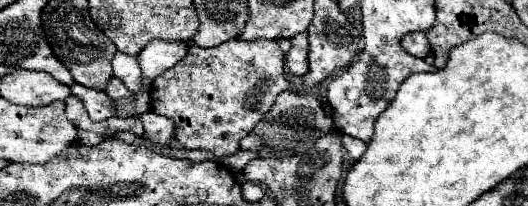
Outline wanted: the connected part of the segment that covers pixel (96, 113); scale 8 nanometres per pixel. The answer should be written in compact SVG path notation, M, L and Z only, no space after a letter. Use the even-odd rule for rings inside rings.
M74 83L72 87L72 93L80 97L80 101L84 103L88 115L94 119L94 121L102 121L102 119L110 119L110 117L116 117L118 113L114 109L110 109L110 97L106 95L106 91L96 91L96 89L86 89L78 83Z

